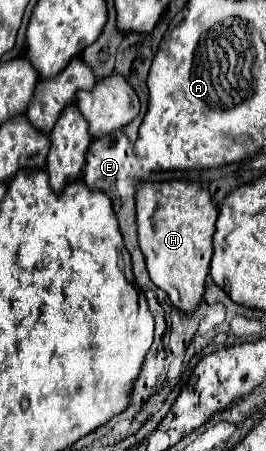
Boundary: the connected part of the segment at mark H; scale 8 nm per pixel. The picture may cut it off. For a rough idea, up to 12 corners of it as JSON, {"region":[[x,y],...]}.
{"region":[[136,182],[138,246],[178,310],[204,294],[218,208]]}

